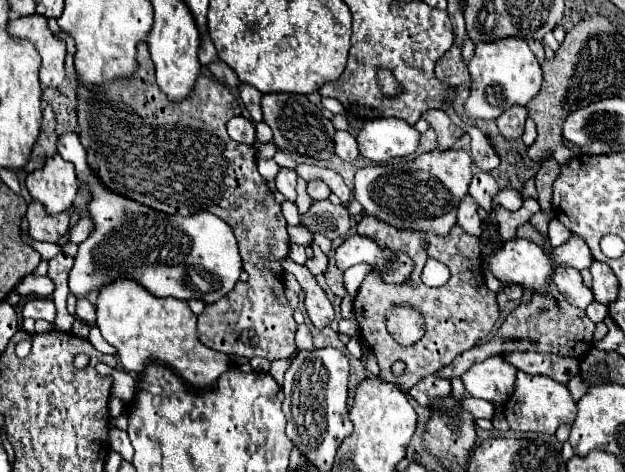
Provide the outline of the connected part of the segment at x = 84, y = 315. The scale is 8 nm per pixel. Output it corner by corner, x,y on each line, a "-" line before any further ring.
84,297
78,299
76,317
82,319
84,323
88,323
88,325
94,325
94,321
96,321
96,311
94,311
94,307
92,307
92,303
90,303
88,299
84,299

